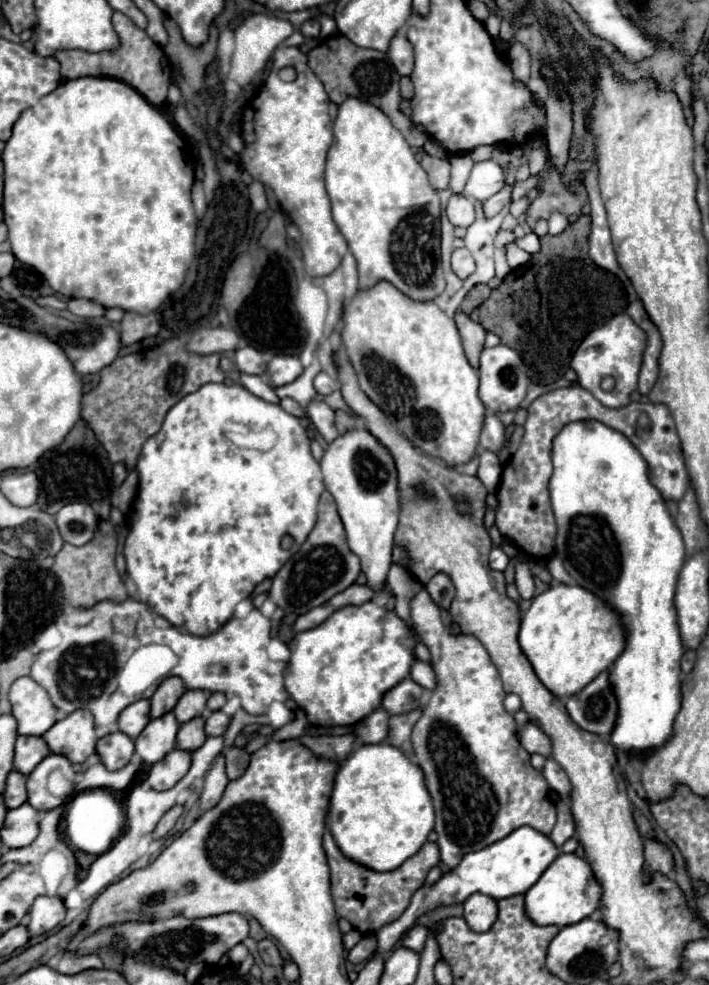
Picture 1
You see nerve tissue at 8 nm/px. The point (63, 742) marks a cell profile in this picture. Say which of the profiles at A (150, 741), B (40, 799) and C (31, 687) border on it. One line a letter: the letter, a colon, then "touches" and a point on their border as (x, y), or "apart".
A: apart
B: touches (64, 757)
C: touches (48, 728)

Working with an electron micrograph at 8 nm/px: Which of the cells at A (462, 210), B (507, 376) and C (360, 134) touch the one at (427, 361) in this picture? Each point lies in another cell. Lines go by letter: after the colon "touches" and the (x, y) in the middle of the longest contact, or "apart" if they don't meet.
A: apart
B: touches (477, 391)
C: touches (398, 289)

